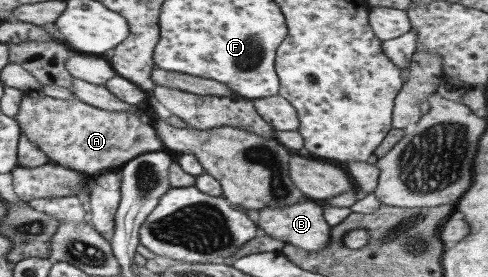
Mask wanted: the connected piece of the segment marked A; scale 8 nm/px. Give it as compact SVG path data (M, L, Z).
M40 91L24 92L19 107L16 120L21 132L46 153L50 162L86 173L90 178L114 171L142 153L166 150L156 129L135 112L102 110L78 98L62 100Z

